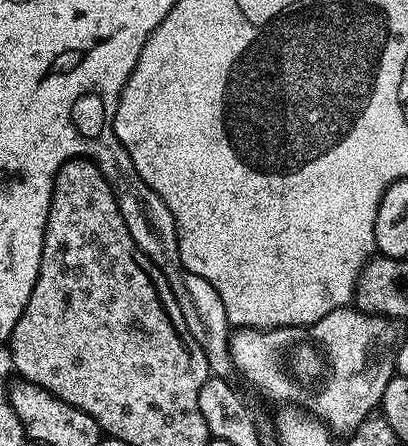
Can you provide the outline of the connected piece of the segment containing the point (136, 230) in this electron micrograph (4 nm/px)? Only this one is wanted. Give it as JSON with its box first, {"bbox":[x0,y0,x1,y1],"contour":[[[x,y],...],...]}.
{"bbox":[83,135,236,380],"contour":[[[116,135],[103,139],[103,143],[97,147],[87,147],[83,158],[98,163],[101,173],[107,176],[137,249],[141,249],[141,253],[145,253],[145,257],[149,257],[149,261],[153,261],[153,265],[157,265],[157,269],[161,269],[169,281],[173,297],[177,297],[177,306],[181,308],[181,317],[185,317],[185,326],[196,339],[197,345],[201,345],[211,366],[212,376],[230,380],[236,374],[236,369],[231,360],[229,345],[233,328],[225,313],[225,304],[221,302],[221,297],[217,297],[217,289],[213,289],[205,277],[197,277],[197,273],[189,273],[189,269],[185,269],[177,237],[177,221],[173,213],[169,213],[169,205],[165,205],[165,201],[161,201],[159,194],[144,181],[141,173],[137,173],[133,157],[129,157],[125,145],[119,143]]]}

